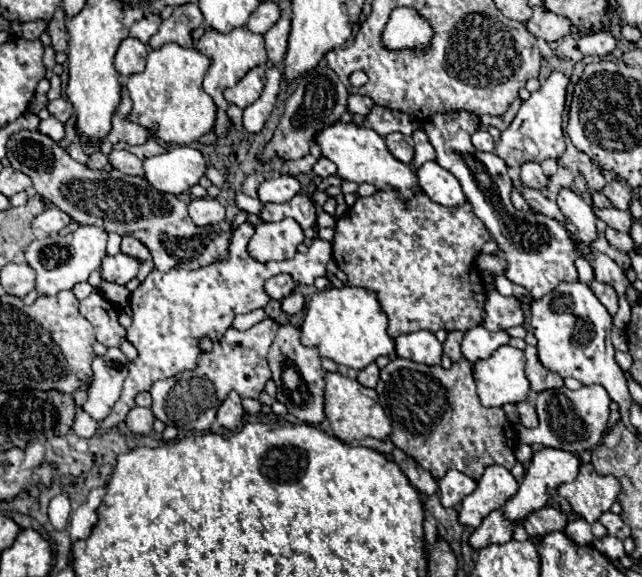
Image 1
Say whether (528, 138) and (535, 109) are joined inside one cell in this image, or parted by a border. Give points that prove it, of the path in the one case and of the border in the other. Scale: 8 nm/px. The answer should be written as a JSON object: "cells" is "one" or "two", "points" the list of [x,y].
{"cells":"one","points":[[530,124]]}

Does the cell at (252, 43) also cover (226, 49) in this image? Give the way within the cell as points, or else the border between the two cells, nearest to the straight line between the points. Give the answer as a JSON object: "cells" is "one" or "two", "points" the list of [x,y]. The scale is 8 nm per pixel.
{"cells":"one","points":[[239,43]]}

